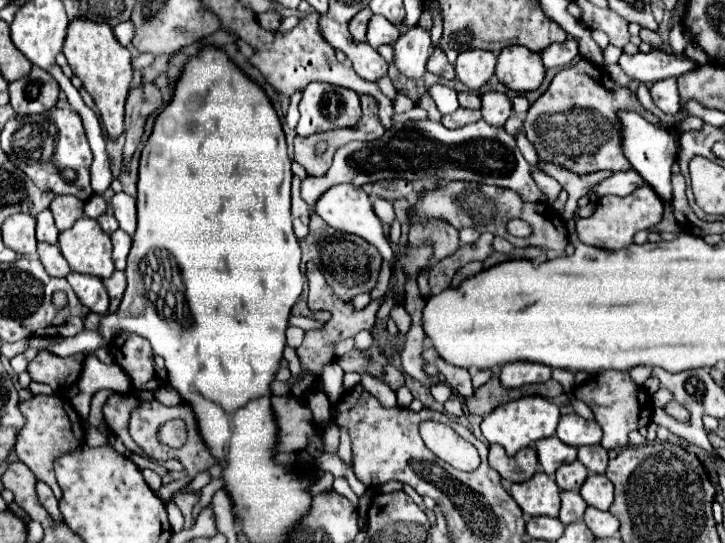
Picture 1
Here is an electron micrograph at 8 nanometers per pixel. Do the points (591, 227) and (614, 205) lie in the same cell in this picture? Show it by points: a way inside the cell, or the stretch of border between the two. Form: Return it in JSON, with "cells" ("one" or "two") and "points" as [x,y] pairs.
{"cells":"one","points":[[603,216]]}

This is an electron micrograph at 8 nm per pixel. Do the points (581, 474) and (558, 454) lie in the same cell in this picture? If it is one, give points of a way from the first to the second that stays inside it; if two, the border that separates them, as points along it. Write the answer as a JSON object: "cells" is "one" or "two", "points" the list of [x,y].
{"cells":"two","points":[[555,479],[556,470],[558,470],[558,468],[560,468],[562,464],[571,464],[572,462],[575,462],[577,459]]}

